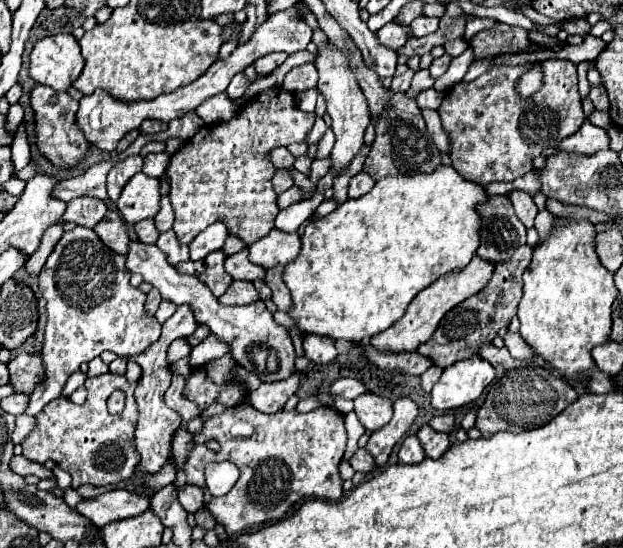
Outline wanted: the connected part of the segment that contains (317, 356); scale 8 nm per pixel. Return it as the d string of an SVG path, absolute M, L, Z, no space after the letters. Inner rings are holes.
M304 335L302 347L304 347L304 357L308 357L314 363L332 363L338 355L334 341L322 335Z

